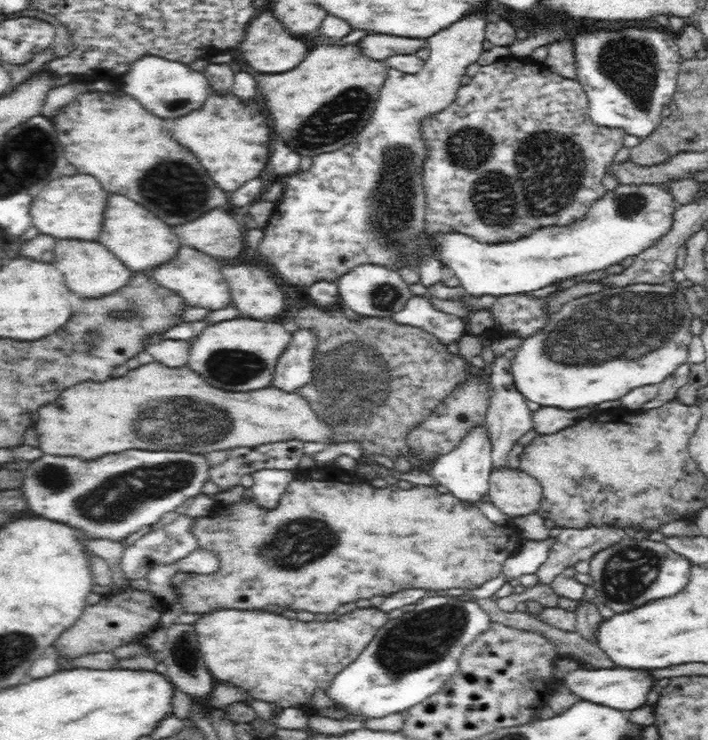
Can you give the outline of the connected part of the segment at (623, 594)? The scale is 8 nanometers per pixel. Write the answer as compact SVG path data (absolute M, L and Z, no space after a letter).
M624 538L618 544L612 544L604 550L596 552L589 560L589 574L592 576L593 586L596 589L596 600L606 604L617 612L626 612L645 602L670 596L688 584L691 564L682 556L672 552L664 542L652 540L636 540Z

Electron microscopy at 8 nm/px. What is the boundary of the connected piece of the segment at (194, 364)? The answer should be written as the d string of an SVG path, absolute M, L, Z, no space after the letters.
M252 317L236 318L236 320L226 320L220 324L210 325L204 332L191 339L191 347L187 365L194 372L197 372L210 386L218 388L224 392L246 393L267 388L273 370L277 364L280 353L286 348L290 340L291 332L278 322L266 322Z

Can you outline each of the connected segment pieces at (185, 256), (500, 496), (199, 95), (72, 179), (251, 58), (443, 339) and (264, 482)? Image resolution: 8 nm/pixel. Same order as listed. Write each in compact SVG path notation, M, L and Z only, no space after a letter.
M180 246L176 256L166 264L156 266L150 276L154 276L154 280L163 287L182 295L190 306L202 306L218 310L218 308L224 308L226 304L231 302L226 280L220 272L216 260L210 258L208 254L196 250L196 248L190 248L190 246Z
M519 470L493 473L490 480L491 502L511 519L537 514L546 499L542 485Z
M156 56L138 60L124 76L126 76L123 80L124 92L142 102L142 106L152 110L156 116L168 120L176 120L188 116L190 112L200 110L212 93L204 72L193 71L187 65L162 60Z
M88 174L66 176L46 184L30 202L31 226L42 236L54 236L58 240L98 240L102 230L102 208L106 192L101 184Z
M260 14L259 16L258 20L250 22L250 32L246 34L246 40L242 40L236 47L235 52L240 50L238 58L242 56L254 70L260 70L266 74L276 74L278 70L286 72L286 70L292 70L294 66L298 66L310 49L307 41L302 38L298 38L298 40L292 38L274 16L270 16L270 14Z
M411 296L402 310L378 319L386 319L386 322L389 319L393 324L410 325L425 330L433 334L442 347L457 343L466 334L464 319L434 309L422 296Z
M258 470L252 476L253 485L251 498L262 503L264 507L274 508L282 495L289 490L289 484L294 482L294 470Z

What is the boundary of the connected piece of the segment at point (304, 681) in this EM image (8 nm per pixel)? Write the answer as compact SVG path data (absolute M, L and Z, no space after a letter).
M356 608L350 613L346 613L332 618L330 621L300 622L300 620L288 619L282 614L266 614L266 612L252 612L250 610L217 610L198 616L198 620L193 623L193 633L197 638L199 650L203 656L205 665L218 682L228 682L249 692L254 698L275 702L280 707L305 706L305 702L310 698L311 692L316 688L323 690L330 686L334 675L338 674L350 661L353 661L359 652L374 638L374 633L388 620L388 615L377 608Z

